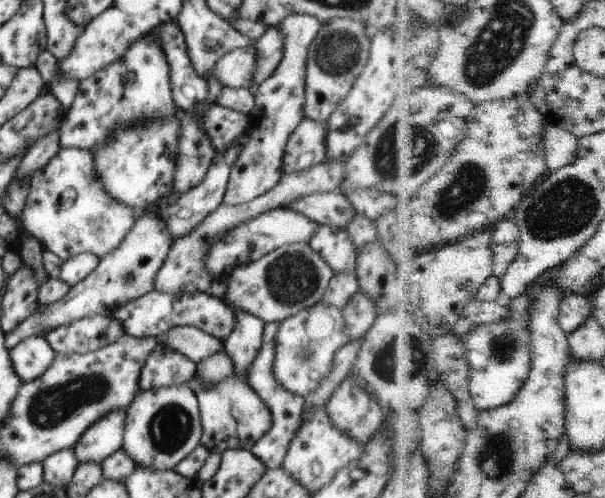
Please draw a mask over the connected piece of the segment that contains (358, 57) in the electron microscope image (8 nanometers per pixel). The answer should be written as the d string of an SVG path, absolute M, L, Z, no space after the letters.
M335 18L324 24L309 48L307 56L307 76L304 118L325 124L330 114L343 100L357 77L367 64L370 55L370 40L365 34L365 22L357 22L351 18Z

